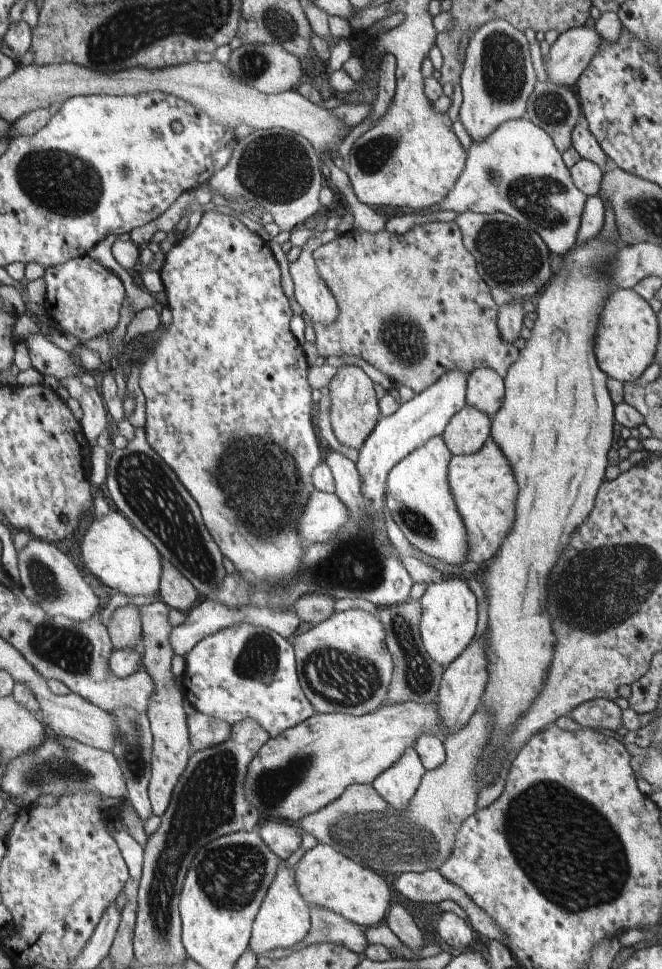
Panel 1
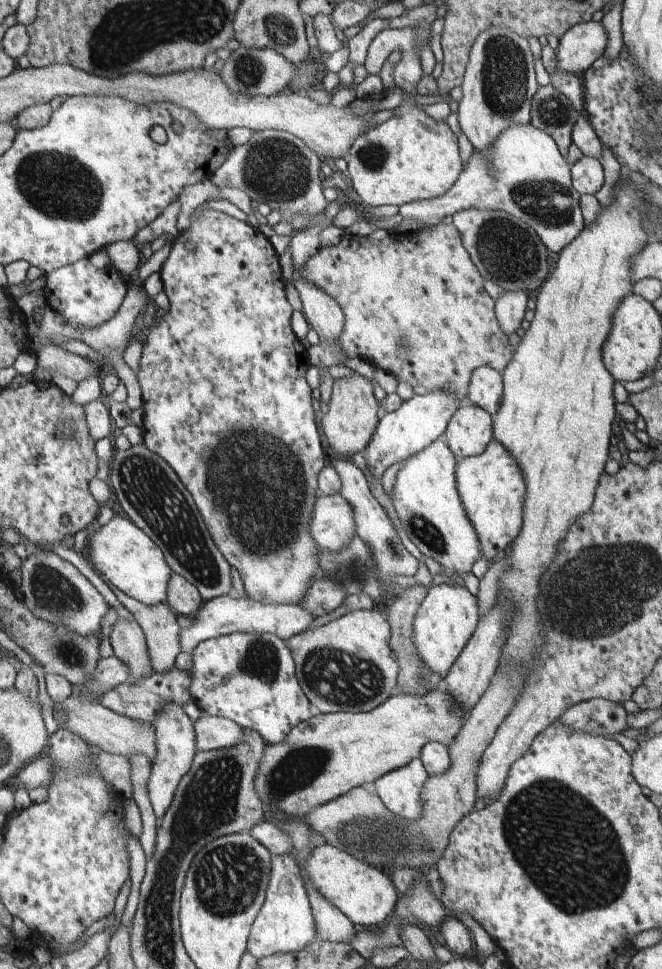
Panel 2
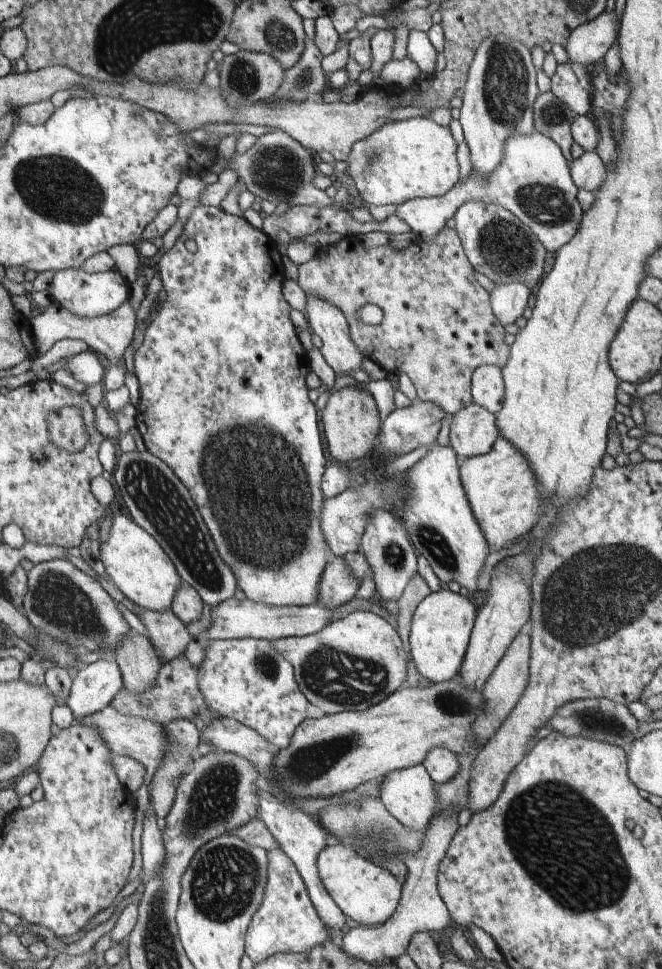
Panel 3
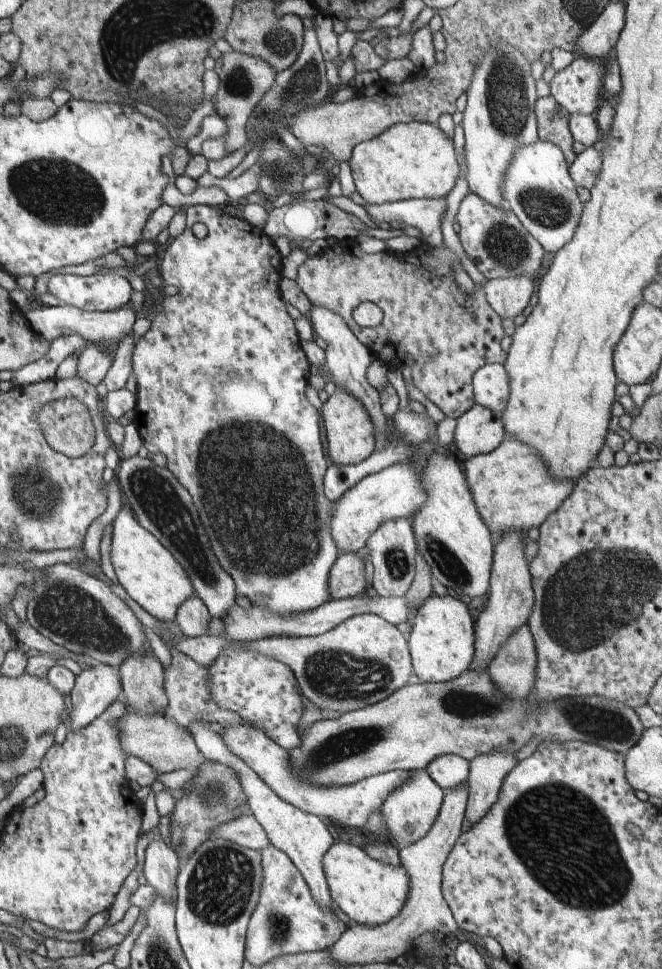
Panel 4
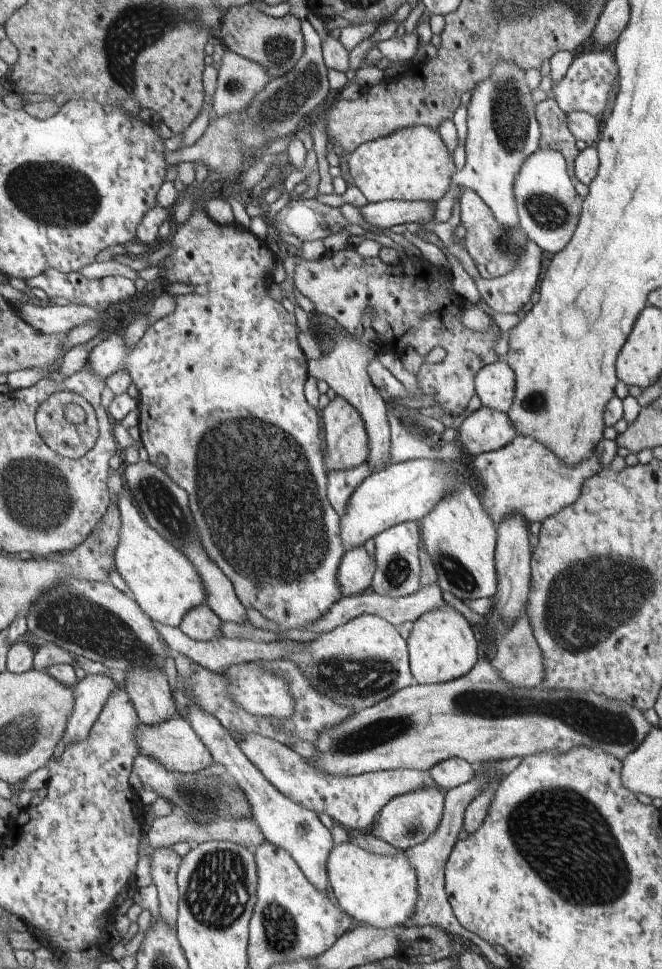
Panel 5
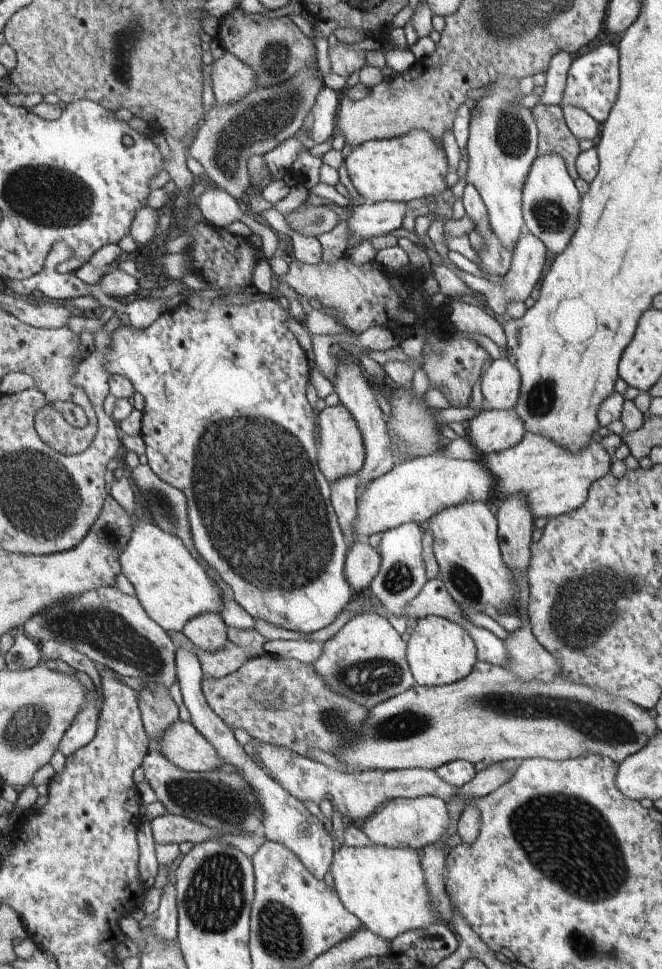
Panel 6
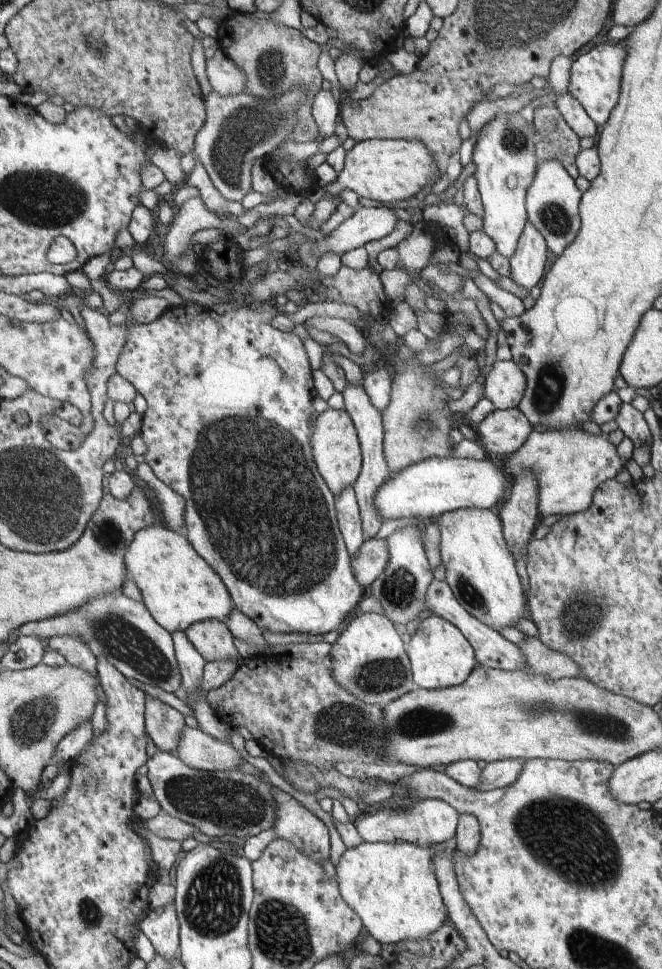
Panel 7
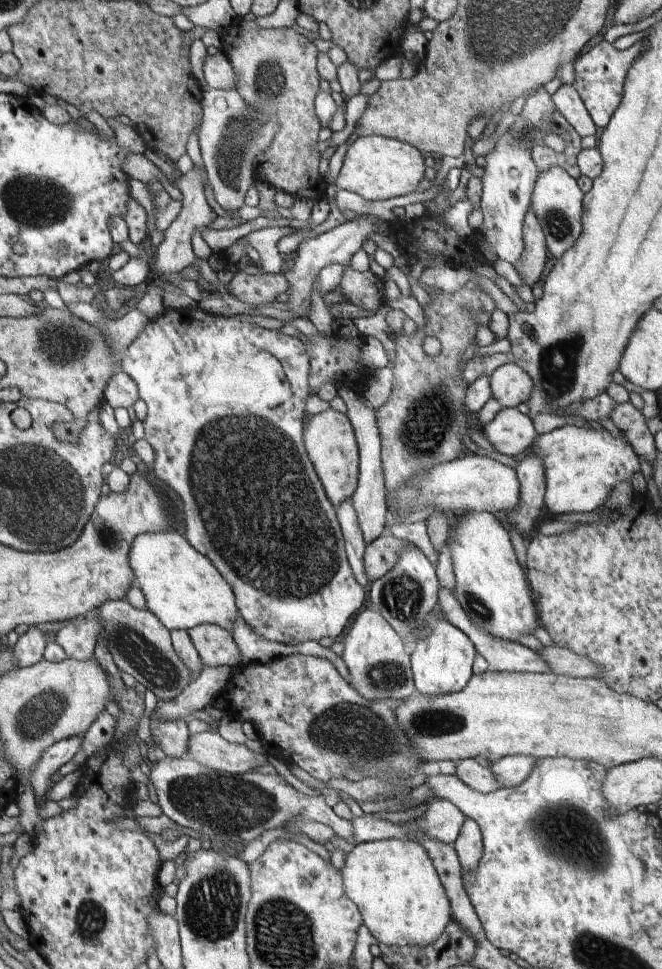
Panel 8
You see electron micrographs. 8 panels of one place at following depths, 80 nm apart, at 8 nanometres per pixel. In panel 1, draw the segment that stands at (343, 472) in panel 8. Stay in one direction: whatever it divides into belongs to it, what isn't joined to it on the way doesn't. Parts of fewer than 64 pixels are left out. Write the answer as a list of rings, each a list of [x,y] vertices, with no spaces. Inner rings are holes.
[[[342,365],[327,386],[330,396],[330,422],[333,433],[340,444],[348,448],[359,448],[374,432],[378,406],[376,406],[376,392],[372,380],[366,376],[363,369],[355,365]]]

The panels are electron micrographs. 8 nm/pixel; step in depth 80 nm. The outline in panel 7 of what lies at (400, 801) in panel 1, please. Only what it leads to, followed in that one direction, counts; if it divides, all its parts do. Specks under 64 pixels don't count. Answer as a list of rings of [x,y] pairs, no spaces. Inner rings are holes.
[[[418,799],[412,808],[365,811],[353,821],[366,843],[409,842],[431,848],[432,845],[455,836],[459,818],[460,812],[451,803],[440,799]]]

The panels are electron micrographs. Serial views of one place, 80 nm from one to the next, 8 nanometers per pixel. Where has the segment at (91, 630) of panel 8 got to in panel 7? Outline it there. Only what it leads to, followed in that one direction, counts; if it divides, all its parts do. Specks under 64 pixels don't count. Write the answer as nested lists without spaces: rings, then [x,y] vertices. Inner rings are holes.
[[[52,637],[45,643],[45,648],[61,654],[68,665],[82,667],[97,676],[97,660],[80,637]]]

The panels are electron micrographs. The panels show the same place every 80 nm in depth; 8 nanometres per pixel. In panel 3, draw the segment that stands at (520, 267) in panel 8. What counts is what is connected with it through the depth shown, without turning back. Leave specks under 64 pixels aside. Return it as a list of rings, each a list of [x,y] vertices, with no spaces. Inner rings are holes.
[[[522,283],[496,285],[491,292],[494,313],[504,326],[514,324],[527,306],[532,288]]]

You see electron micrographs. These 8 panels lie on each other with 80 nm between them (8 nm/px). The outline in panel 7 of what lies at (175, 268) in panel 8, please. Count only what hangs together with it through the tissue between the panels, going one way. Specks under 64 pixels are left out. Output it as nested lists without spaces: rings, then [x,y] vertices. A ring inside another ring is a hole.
[[[200,197],[189,199],[176,209],[171,224],[163,247],[165,249],[163,263],[168,266],[186,252],[190,237],[194,236],[198,230],[203,228],[221,229],[232,234],[233,238],[239,237],[247,231],[247,228],[237,219],[221,220],[212,214]]]

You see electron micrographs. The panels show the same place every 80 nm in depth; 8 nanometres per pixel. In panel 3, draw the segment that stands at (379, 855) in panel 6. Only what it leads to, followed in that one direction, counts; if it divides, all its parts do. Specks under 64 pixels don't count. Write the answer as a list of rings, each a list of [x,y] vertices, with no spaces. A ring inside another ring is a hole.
[[[340,843],[326,845],[318,853],[316,864],[324,888],[352,925],[374,928],[384,924],[394,914],[396,906],[399,905],[402,886],[388,869]]]

